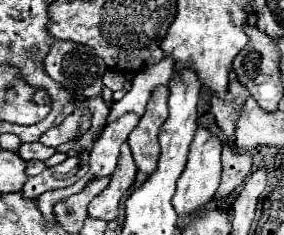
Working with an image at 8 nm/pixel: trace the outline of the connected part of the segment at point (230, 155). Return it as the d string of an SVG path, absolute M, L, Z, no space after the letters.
M224 146L222 150L222 180L220 186L216 190L214 200L226 200L228 196L232 196L232 192L236 192L246 176L250 176L250 168L252 168L252 154L250 152L240 152L234 150L232 146Z

